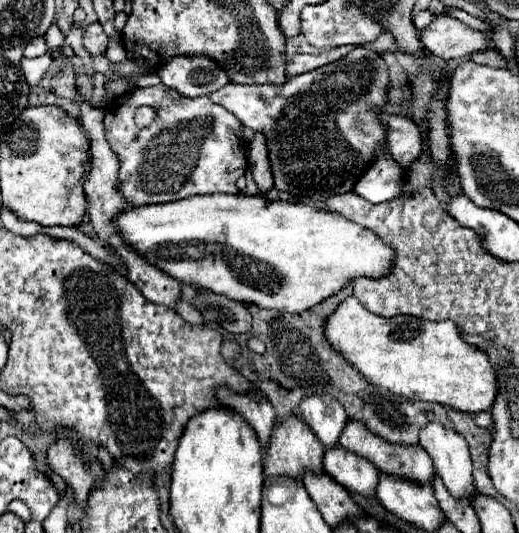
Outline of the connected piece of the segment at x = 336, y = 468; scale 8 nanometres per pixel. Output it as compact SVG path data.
M340 444L338 448L326 448L324 470L346 490L360 492L364 496L376 494L378 472L374 472L374 464L370 464L370 460L362 460L362 456L350 456L350 452Z

